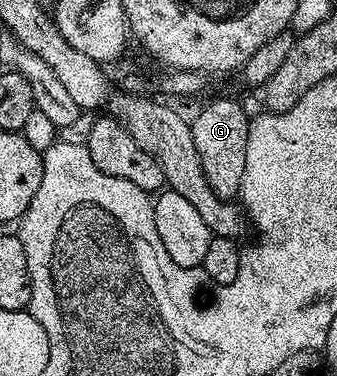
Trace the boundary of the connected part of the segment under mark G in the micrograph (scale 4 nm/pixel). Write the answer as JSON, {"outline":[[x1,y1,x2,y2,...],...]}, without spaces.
{"outline":[[232,99,212,100,197,113,196,119,191,120,194,149,198,149,198,161,202,163,202,173,206,173,210,189,214,189,214,193,218,193,218,197,223,199,235,200,239,196,242,173,246,173,246,137,249,122,250,115,244,112,243,105,235,103]]}

